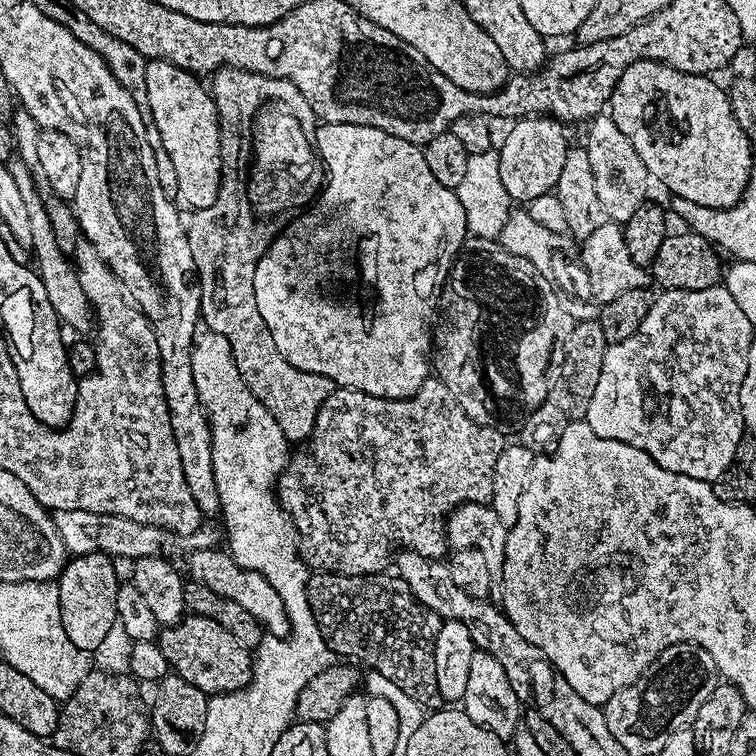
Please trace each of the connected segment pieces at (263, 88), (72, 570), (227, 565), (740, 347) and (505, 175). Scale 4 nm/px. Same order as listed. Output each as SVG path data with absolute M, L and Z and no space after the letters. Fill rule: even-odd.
M220 68L211 73L210 91L212 101L216 104L218 114L218 146L220 147L220 189L214 198L214 206L197 208L191 213L192 221L186 224L188 241L190 242L190 254L194 254L196 274L200 281L200 320L203 327L214 334L222 334L226 342L230 342L230 350L234 362L238 366L238 374L242 382L270 410L274 422L278 422L278 430L289 442L307 441L314 430L314 422L318 418L318 410L326 398L338 386L330 378L322 374L310 374L306 370L298 370L298 366L290 366L282 354L278 354L278 346L274 346L274 338L270 330L266 330L266 322L262 322L262 314L258 314L258 302L254 302L254 270L256 264L264 256L270 243L270 235L264 228L256 225L257 213L252 211L252 203L248 201L248 173L252 167L252 130L254 117L265 106L290 106L291 111L296 113L300 123L305 129L312 130L317 127L318 121L310 102L289 80L279 80L273 76L263 76L247 72L241 68Z
M104 552L73 557L65 564L56 582L63 629L74 646L89 654L100 646L117 620L116 603L122 580L116 577L112 564L115 564L113 557Z
M219 547L197 548L189 556L192 557L188 560L189 573L187 572L187 575L191 579L210 586L210 590L214 590L214 594L222 594L226 598L238 602L238 606L242 606L242 610L250 610L250 614L254 614L254 618L271 635L278 637L289 635L288 611L284 605L284 599L278 594L278 590L274 590L274 586L270 586L270 582L266 582L266 578L262 574L242 567L231 554Z
M723 286L707 288L706 290L682 290L670 288L661 291L656 297L654 306L650 306L650 314L642 321L642 326L630 338L617 344L610 344L602 358L602 374L598 378L598 386L594 386L594 398L590 398L586 422L594 434L607 440L626 442L646 454L650 454L662 467L669 468L672 472L681 472L690 478L699 480L717 480L728 468L733 467L740 437L745 435L742 414L740 413L740 383L746 374L748 366L748 351L754 343L754 329L750 318L742 314L742 306L734 300L734 294Z
M541 114L521 117L505 136L498 148L499 174L507 194L514 202L527 202L553 191L566 162L570 141L563 121Z

